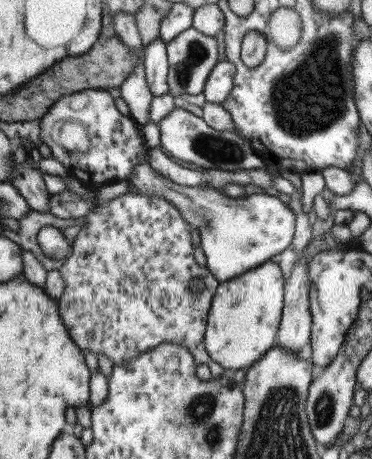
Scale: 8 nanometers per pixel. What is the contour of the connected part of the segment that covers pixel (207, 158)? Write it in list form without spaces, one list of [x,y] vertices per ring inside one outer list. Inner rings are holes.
[[[174,108],[164,118],[156,122],[160,130],[160,145],[173,158],[184,162],[192,162],[202,168],[214,168],[236,172],[236,170],[259,169],[265,165],[247,141],[233,132],[218,132],[202,120],[202,117],[193,115],[181,108]]]

